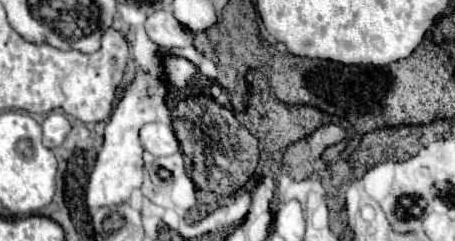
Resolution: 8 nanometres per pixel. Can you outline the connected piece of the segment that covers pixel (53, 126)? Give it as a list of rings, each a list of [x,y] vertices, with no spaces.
[[[58,111],[50,113],[50,115],[42,121],[44,145],[46,145],[48,149],[54,149],[54,147],[62,145],[64,137],[68,135],[68,131],[70,131],[70,121],[68,121],[62,113],[58,113]]]

